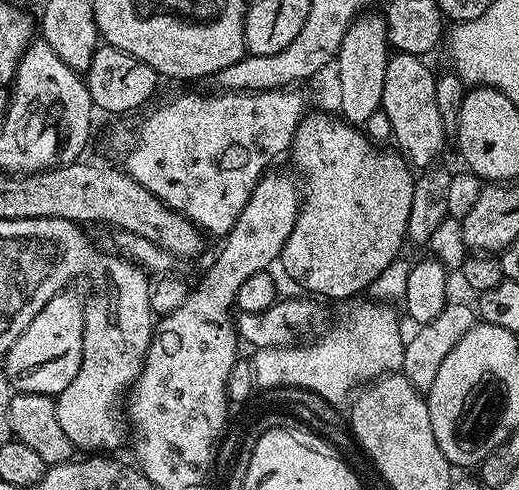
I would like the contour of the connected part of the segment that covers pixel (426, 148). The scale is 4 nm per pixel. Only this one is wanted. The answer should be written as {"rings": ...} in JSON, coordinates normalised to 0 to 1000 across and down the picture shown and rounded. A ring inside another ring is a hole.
{"rings":[[[759,108],[746,122],[736,186],[736,235],[753,257],[767,308],[802,345],[834,333],[861,292],[840,204],[840,149],[819,129],[809,114]]]}

